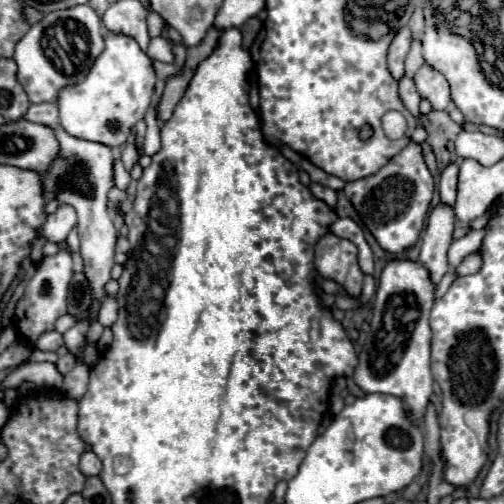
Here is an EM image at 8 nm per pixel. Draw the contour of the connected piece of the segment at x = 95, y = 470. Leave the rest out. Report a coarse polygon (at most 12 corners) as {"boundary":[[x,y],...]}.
{"boundary":[[93,452],[81,456],[79,468],[89,476],[99,476],[103,464]]}

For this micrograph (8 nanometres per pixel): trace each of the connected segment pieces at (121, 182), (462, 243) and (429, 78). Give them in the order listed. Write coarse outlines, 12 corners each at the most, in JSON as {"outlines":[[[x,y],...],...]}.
{"outlines":[[[121,158],[115,160],[115,186],[127,190],[131,176]],[[485,228],[453,240],[449,264],[457,268],[481,246]],[[423,64],[413,80],[433,110],[449,106],[449,84]]]}

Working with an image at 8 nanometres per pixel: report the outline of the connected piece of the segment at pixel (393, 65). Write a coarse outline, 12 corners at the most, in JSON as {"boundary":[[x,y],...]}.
{"boundary":[[405,26],[389,46],[389,72],[403,78],[411,48],[411,30]]}

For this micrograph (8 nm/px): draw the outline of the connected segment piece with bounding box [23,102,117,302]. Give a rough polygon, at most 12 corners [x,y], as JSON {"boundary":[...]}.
{"boundary":[[55,104],[25,120],[53,126],[63,150],[43,192],[77,210],[83,272],[105,298],[117,230],[107,212],[115,150],[79,140]]}

